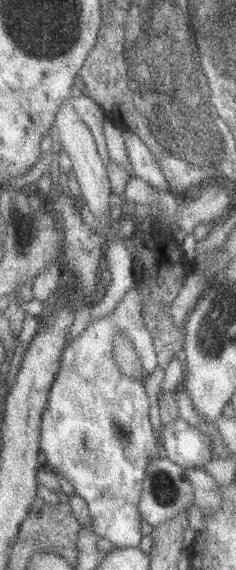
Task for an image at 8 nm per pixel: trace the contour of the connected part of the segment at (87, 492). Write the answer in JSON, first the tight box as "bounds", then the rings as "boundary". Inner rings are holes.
{"bounds":[39,287,159,547],"boundary":[[[133,287],[130,288],[126,295],[117,303],[115,308],[107,313],[107,316],[102,316],[96,320],[91,320],[86,328],[81,331],[81,333],[70,343],[65,345],[63,352],[61,352],[61,360],[59,360],[59,370],[50,386],[49,393],[47,394],[47,405],[41,413],[40,427],[39,427],[39,452],[43,453],[43,458],[45,458],[45,464],[51,468],[51,472],[63,476],[63,479],[69,482],[72,487],[74,494],[77,494],[79,498],[83,498],[85,504],[87,505],[87,510],[89,513],[90,529],[93,534],[99,538],[101,544],[101,538],[104,538],[108,545],[116,547],[137,547],[139,540],[142,537],[142,530],[140,525],[140,516],[138,514],[137,503],[140,499],[141,484],[143,483],[143,477],[145,477],[145,469],[147,469],[147,464],[154,456],[158,454],[159,448],[157,448],[156,435],[151,429],[151,424],[148,419],[148,408],[149,402],[143,387],[142,380],[145,376],[151,374],[155,367],[158,365],[156,353],[152,346],[151,336],[147,332],[146,327],[143,325],[141,318],[142,311],[142,301],[144,300],[144,292],[146,292],[145,287]],[[115,336],[127,336],[127,340],[131,342],[131,348],[135,352],[135,360],[139,362],[139,368],[141,368],[141,377],[139,379],[127,378],[123,374],[119,373],[117,365],[115,365],[115,358],[113,358],[113,344],[115,344]]]}

